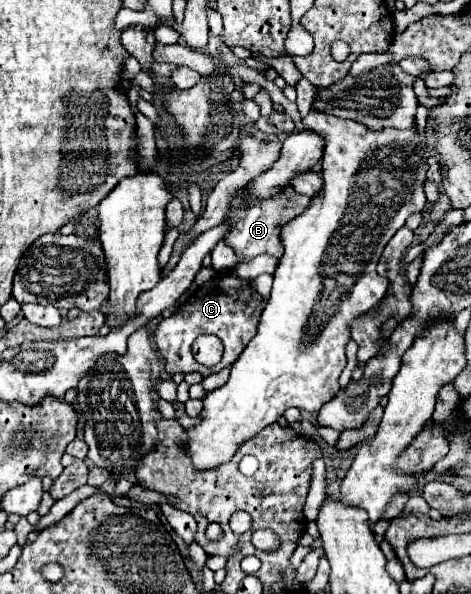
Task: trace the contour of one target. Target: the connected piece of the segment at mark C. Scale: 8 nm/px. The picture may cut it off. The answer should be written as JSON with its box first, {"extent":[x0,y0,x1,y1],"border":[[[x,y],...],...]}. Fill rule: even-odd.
{"extent":[152,271,266,377],"border":[[[234,271],[216,273],[208,283],[198,287],[196,293],[186,303],[182,303],[172,317],[162,319],[158,323],[152,337],[154,337],[156,349],[160,351],[164,363],[166,363],[164,365],[166,373],[168,375],[174,375],[174,373],[186,375],[186,373],[198,371],[202,377],[208,377],[208,375],[218,373],[220,369],[232,365],[240,357],[240,353],[244,351],[248,341],[252,341],[252,337],[256,335],[258,319],[260,319],[264,307],[266,307],[266,299],[260,293],[256,293],[248,281],[242,281]],[[204,333],[212,333],[212,335],[220,337],[220,341],[224,343],[222,361],[216,363],[214,367],[204,367],[198,361],[194,361],[194,357],[192,357],[192,343],[196,337],[200,337]]]}

